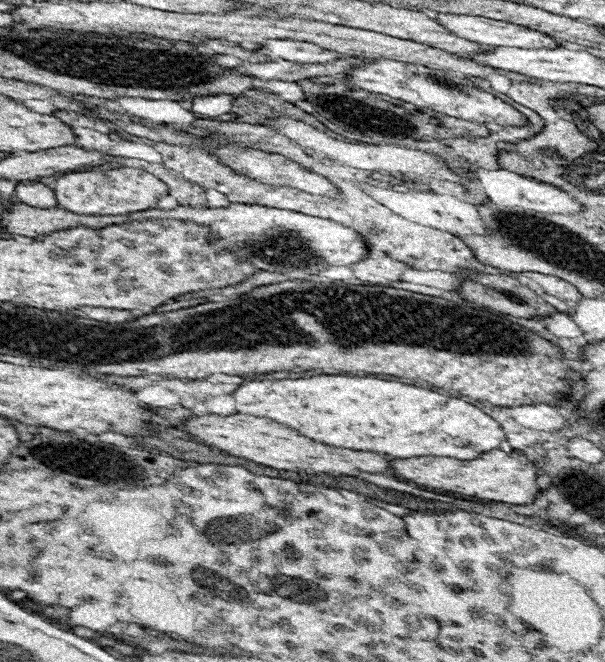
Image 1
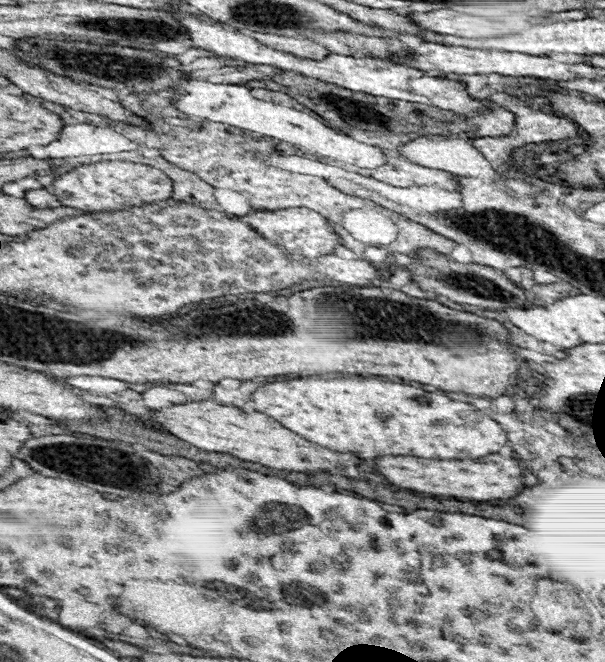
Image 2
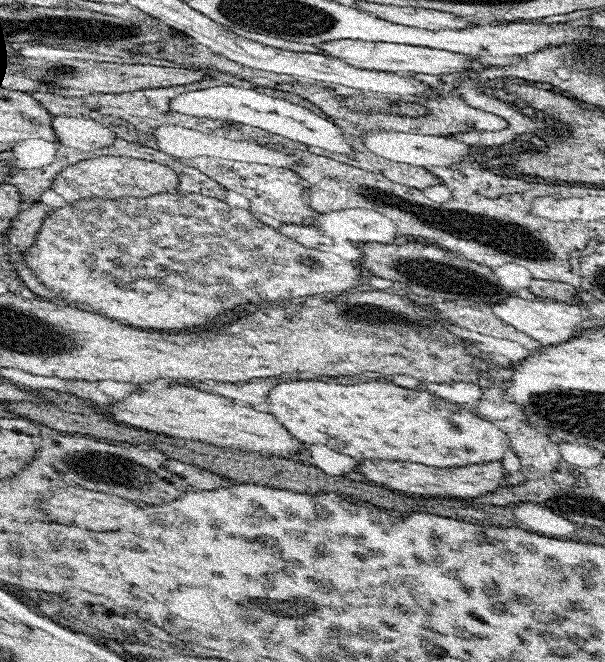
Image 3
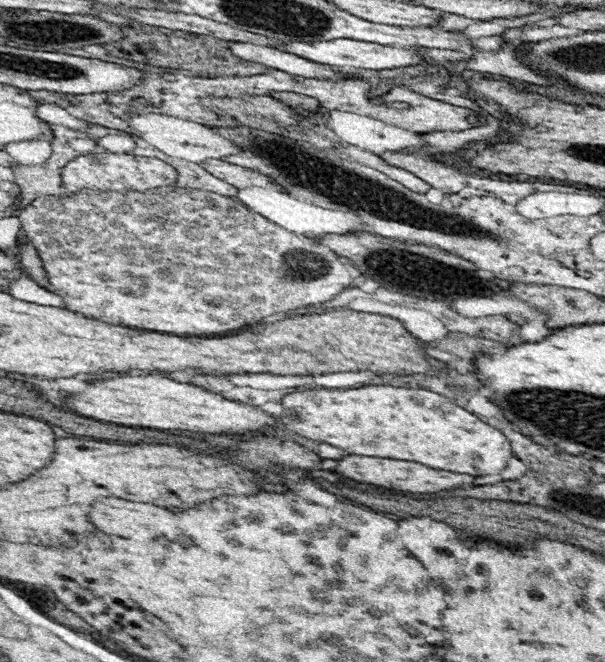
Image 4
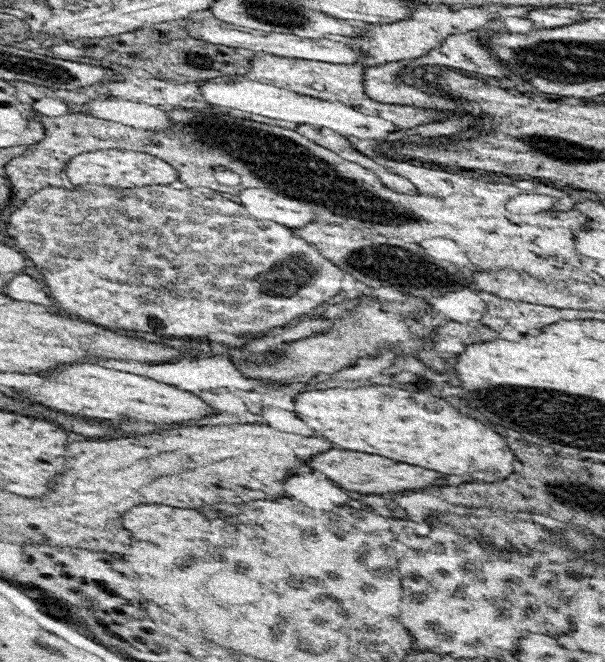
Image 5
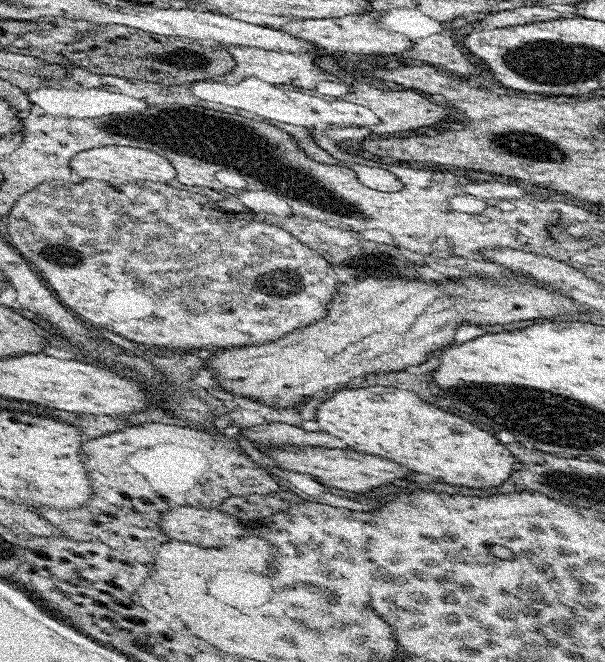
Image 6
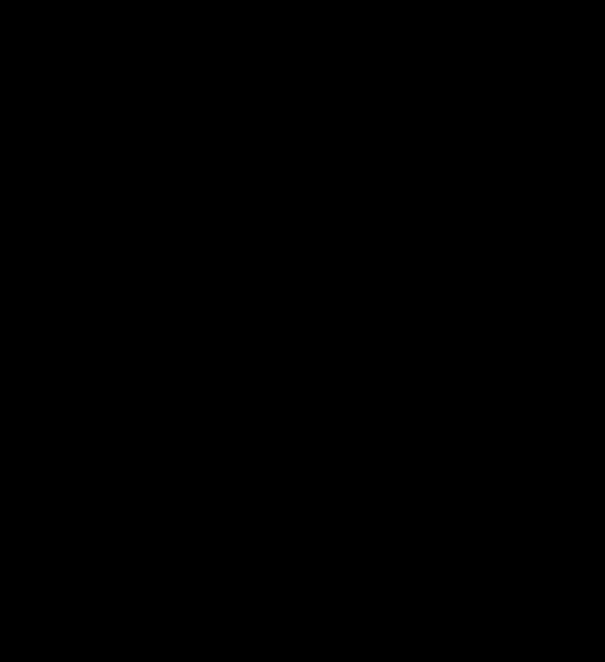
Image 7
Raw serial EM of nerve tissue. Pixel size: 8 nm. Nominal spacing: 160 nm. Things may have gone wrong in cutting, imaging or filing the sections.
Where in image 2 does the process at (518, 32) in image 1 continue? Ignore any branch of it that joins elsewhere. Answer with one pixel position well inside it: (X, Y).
(451, 22)

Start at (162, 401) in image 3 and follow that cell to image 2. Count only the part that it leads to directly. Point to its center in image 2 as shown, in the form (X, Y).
(252, 436)

